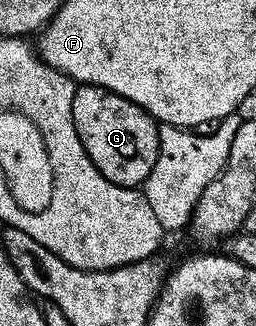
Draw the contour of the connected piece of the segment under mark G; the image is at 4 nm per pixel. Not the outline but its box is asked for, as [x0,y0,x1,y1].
[73,85,159,188]

